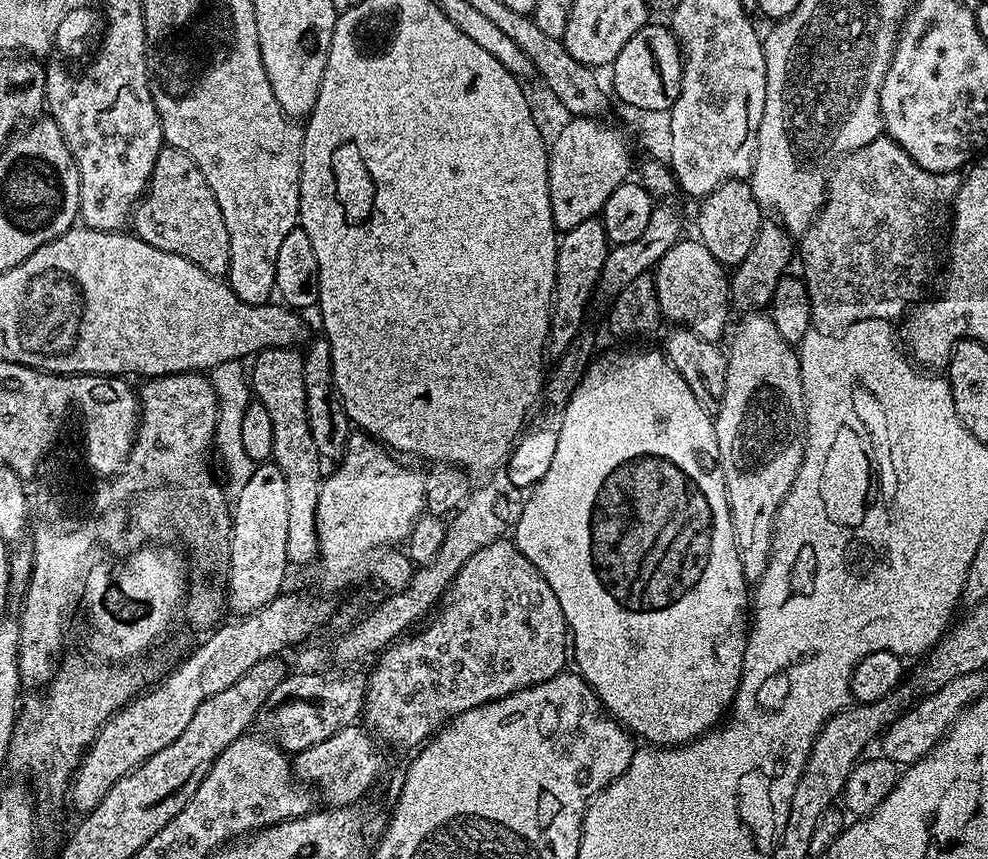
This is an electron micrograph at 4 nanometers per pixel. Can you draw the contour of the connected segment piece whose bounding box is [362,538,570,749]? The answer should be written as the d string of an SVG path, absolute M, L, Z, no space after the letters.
M508 538L490 542L490 546L482 546L482 550L478 550L478 554L471 556L470 562L466 562L466 566L462 566L462 570L458 570L458 578L454 578L452 585L444 591L444 597L435 611L431 613L430 619L416 631L389 644L383 652L379 653L378 659L375 661L375 663L377 662L376 669L373 670L372 677L370 675L367 677L364 693L363 727L377 741L385 740L388 744L401 744L404 748L413 747L412 749L415 749L417 746L423 745L449 720L466 710L488 704L492 700L501 700L503 696L509 696L523 688L533 688L535 684L541 684L554 678L558 673L565 671L567 664L564 663L567 660L569 663L570 660L570 633L566 618L562 614L562 606L558 602L558 594L554 594L554 590L550 590L550 582L546 582L546 578L542 578L542 574L534 566L534 562L530 562L530 558L526 558L526 554L522 554L522 550L518 550L516 543Z

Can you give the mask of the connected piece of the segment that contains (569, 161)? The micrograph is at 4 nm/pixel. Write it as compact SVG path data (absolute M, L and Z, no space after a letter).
M578 116L567 121L569 124L561 130L556 136L556 141L551 141L550 151L548 154L548 181L550 182L550 210L552 217L556 223L557 229L561 233L574 230L574 226L582 226L582 222L599 217L603 213L606 206L606 198L610 198L610 194L614 194L614 190L618 190L620 184L625 183L629 179L628 171L632 168L632 152L628 149L628 144L624 141L624 136L616 128L611 128L608 124L603 124L605 121L600 118L593 118L590 116Z

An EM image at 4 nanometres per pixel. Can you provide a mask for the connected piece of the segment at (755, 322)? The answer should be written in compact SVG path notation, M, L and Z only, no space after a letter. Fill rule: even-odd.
M748 314L743 319L740 329L731 333L732 349L729 347L726 352L726 390L714 419L720 455L718 466L726 482L726 498L728 509L732 511L742 574L749 582L759 582L772 553L772 529L776 527L776 515L802 466L808 419L797 349L778 334L778 326L774 326L771 315Z

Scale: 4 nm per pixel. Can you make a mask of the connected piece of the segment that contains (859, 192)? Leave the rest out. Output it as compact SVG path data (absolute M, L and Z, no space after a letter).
M881 134L874 142L854 150L849 156L845 156L833 167L828 178L828 193L824 196L824 205L820 207L820 213L816 221L805 230L802 241L799 243L798 252L804 255L804 272L802 279L808 287L810 294L810 306L812 307L813 325L824 330L843 330L852 324L866 322L870 318L896 322L901 319L921 299L920 291L928 284L932 271L936 268L936 247L940 244L940 232L947 233L952 219L952 205L956 203L956 195L960 189L962 179L960 172L927 172L922 170L902 150L902 146L888 139L887 135Z

